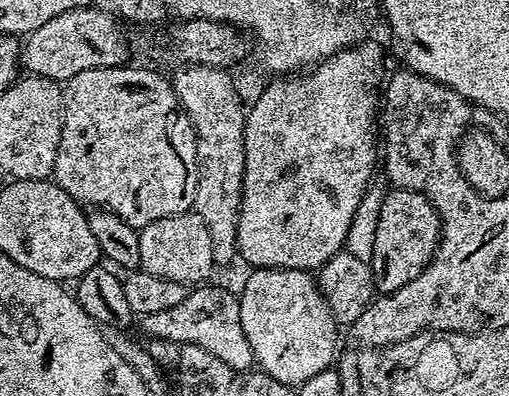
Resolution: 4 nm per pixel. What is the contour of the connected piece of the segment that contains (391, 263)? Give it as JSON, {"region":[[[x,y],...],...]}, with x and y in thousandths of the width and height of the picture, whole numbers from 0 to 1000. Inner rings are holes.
{"region":[[[772,477],[766,485],[766,492],[758,490],[749,505],[745,568],[737,573],[737,629],[729,657],[733,712],[739,732],[749,740],[782,735],[792,730],[792,720],[815,710],[815,699],[823,699],[823,689],[839,679],[839,669],[851,657],[851,641],[859,636],[859,621],[866,614],[866,553],[847,508],[839,508],[831,487],[813,482]]]}

